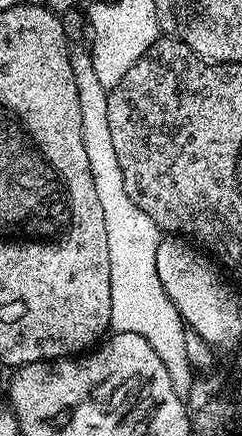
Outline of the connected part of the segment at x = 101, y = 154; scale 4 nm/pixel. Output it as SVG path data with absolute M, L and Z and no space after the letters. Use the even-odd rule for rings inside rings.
M72 49L71 63L77 80L77 96L81 96L81 136L85 140L85 156L89 156L93 184L97 184L97 200L101 200L101 212L105 212L105 236L109 236L111 330L116 334L134 332L136 336L149 340L153 352L161 356L169 380L173 380L173 392L186 400L192 384L197 381L197 374L189 364L188 327L173 300L169 300L165 288L161 288L157 276L157 244L161 231L125 192L121 164L117 164L117 152L109 133L109 90L97 80L90 49Z

